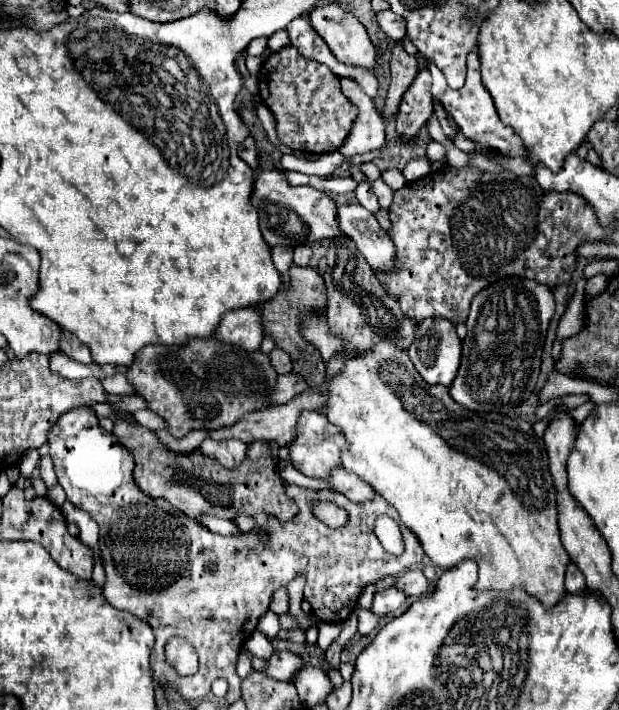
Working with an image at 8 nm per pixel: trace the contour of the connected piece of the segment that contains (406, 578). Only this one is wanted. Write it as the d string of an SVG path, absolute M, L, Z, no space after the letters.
M408 570L396 578L394 588L402 590L408 598L420 598L428 590L428 580L424 578L422 570Z

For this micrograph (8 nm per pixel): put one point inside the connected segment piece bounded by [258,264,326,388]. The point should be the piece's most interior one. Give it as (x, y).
(281, 316)

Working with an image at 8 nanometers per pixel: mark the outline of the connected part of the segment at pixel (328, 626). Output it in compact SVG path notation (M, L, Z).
M321 622L318 626L318 640L317 643L320 648L328 649L328 644L326 641L329 641L329 646L331 643L339 636L342 631L342 623L336 622Z

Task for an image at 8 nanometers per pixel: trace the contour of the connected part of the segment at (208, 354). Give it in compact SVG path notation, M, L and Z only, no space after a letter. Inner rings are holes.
M194 338L184 346L144 346L126 374L134 394L142 396L148 410L162 416L174 438L192 430L216 430L234 424L246 412L268 406L268 396L278 374L262 352L240 350L216 338Z

